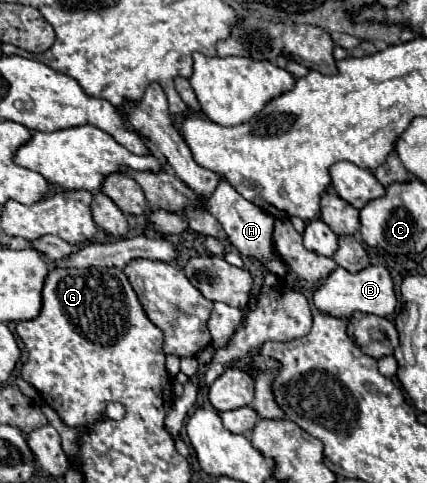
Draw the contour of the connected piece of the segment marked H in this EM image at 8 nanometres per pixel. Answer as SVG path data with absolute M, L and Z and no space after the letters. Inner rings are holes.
M219 176L219 184L217 184L215 192L209 196L207 208L221 222L221 226L225 228L225 232L229 236L229 242L243 256L253 256L253 258L261 260L265 264L265 268L269 268L279 278L285 278L289 274L289 268L283 264L283 260L273 250L273 222L275 220L269 214L265 214L259 206L255 206L253 202L245 200L225 178Z

